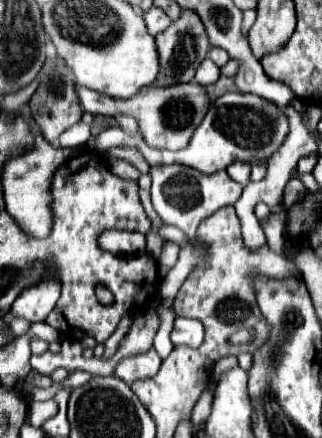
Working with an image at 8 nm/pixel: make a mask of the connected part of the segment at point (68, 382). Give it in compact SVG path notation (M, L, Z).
M76 370L76 372L68 374L68 378L66 378L62 384L64 384L64 388L66 388L66 386L78 388L78 386L84 386L84 384L86 384L90 378L92 378L92 376L90 376L88 372L80 372L80 370Z

